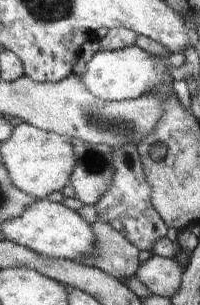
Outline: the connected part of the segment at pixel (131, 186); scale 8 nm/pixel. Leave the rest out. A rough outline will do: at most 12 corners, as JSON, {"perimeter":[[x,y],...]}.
{"perimeter":[[133,144],[111,149],[114,176],[94,205],[139,251],[168,227]]}

